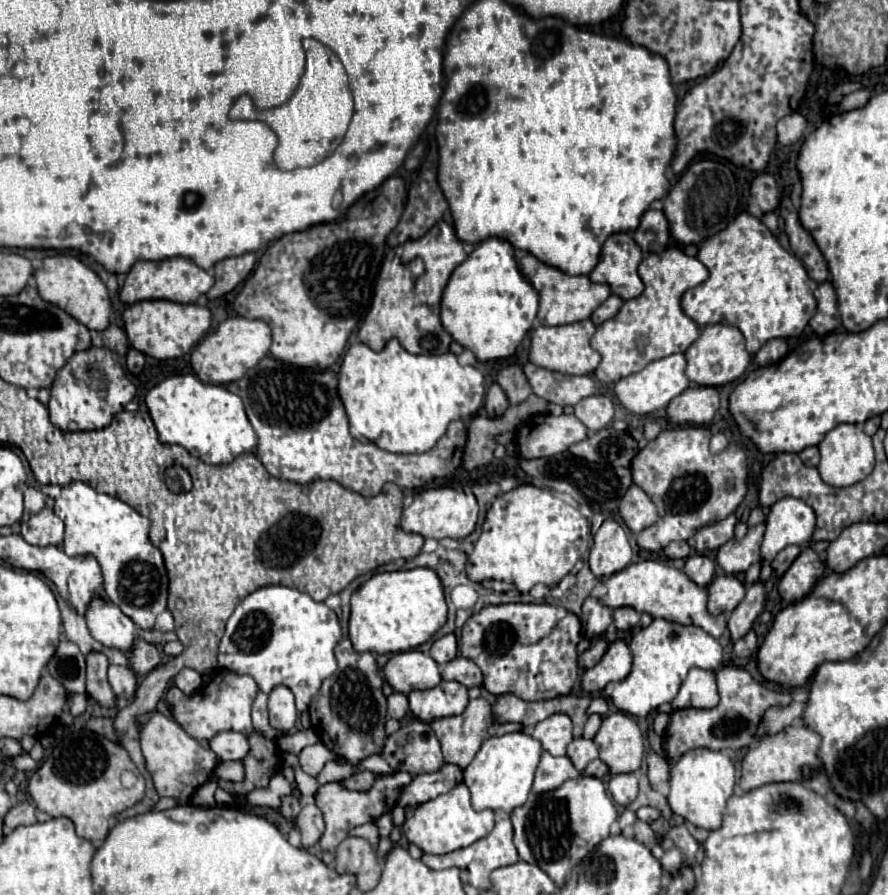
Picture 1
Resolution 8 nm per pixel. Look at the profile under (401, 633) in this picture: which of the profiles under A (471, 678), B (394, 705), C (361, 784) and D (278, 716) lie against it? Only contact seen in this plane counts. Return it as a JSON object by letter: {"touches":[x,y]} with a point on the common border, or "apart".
{"A":"apart","B":"apart","C":"apart","D":"apart"}

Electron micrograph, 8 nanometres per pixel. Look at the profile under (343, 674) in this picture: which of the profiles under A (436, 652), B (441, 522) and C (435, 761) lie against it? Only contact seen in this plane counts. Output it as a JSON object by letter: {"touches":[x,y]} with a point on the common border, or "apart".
{"A":"apart","B":"apart","C":{"touches":[383,744]}}

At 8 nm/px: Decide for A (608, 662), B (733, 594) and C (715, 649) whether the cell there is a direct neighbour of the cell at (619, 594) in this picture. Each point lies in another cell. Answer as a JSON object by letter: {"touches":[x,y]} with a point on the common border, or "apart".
{"A":"apart","B":{"touches":[706,606]},"C":{"touches":[689,624]}}

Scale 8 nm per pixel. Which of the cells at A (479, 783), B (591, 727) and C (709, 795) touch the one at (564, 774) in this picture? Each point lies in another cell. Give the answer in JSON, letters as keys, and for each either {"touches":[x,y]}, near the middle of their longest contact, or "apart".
{"A":{"touches":[535,771]},"B":"apart","C":"apart"}

